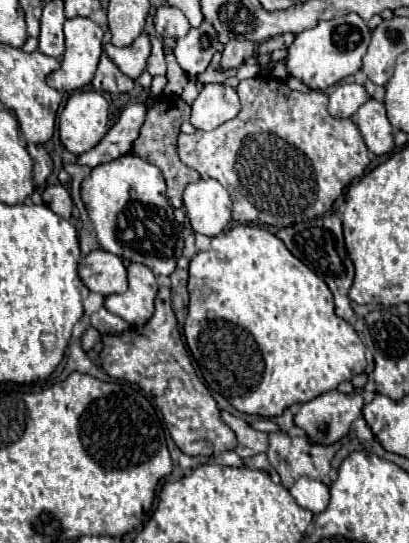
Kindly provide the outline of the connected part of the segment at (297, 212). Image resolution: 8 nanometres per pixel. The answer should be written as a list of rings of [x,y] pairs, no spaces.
[[[255,76],[249,80],[241,80],[237,86],[237,94],[241,100],[241,112],[221,124],[219,128],[211,130],[211,132],[203,132],[203,130],[195,130],[193,134],[179,134],[179,158],[183,164],[187,164],[189,168],[197,170],[201,174],[201,178],[215,178],[219,180],[231,194],[231,202],[233,202],[233,220],[239,224],[259,224],[259,226],[273,226],[273,228],[285,228],[285,226],[293,226],[297,222],[303,222],[307,218],[315,218],[315,216],[323,216],[333,202],[343,194],[343,190],[351,184],[351,180],[359,178],[365,168],[369,166],[369,150],[359,134],[359,128],[347,118],[347,120],[337,120],[333,116],[329,116],[327,112],[327,94],[321,90],[311,90],[311,92],[297,92],[297,90],[289,90],[283,82],[277,82],[273,76]]]

